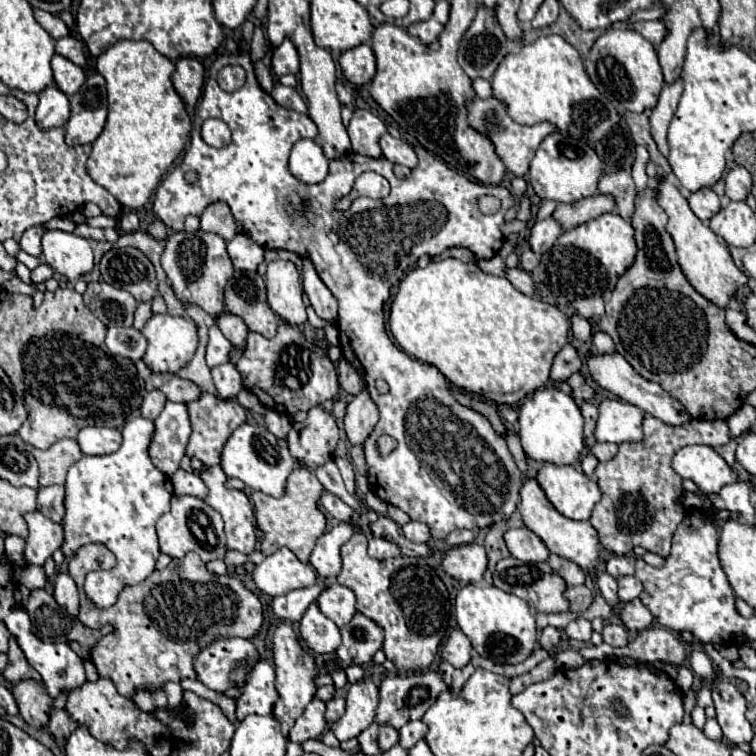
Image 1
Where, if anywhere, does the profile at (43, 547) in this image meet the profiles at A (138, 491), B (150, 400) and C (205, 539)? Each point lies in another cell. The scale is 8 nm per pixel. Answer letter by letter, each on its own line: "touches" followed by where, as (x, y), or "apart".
A: touches (62, 535)
B: apart
C: apart

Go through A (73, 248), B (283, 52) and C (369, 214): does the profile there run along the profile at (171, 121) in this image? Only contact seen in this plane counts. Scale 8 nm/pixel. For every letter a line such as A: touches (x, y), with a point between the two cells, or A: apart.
A: apart
B: apart
C: touches (177, 159)

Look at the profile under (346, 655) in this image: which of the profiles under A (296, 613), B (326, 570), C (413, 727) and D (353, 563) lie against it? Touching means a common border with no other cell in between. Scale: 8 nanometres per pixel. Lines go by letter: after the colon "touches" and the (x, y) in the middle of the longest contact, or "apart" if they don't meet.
A: apart
B: apart
C: apart
D: touches (377, 626)

